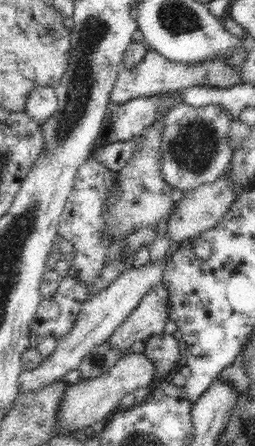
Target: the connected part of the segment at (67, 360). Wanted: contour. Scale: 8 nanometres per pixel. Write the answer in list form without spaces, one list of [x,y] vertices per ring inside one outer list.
[[[164,258],[162,262],[154,264],[149,262],[147,266],[124,270],[104,290],[87,300],[70,332],[58,340],[56,349],[48,357],[44,357],[38,368],[31,371],[23,370],[19,378],[20,392],[36,391],[53,382],[64,381],[66,373],[76,371],[83,357],[97,344],[106,342],[117,327],[131,315],[149,289],[162,283],[166,264],[167,258]]]

